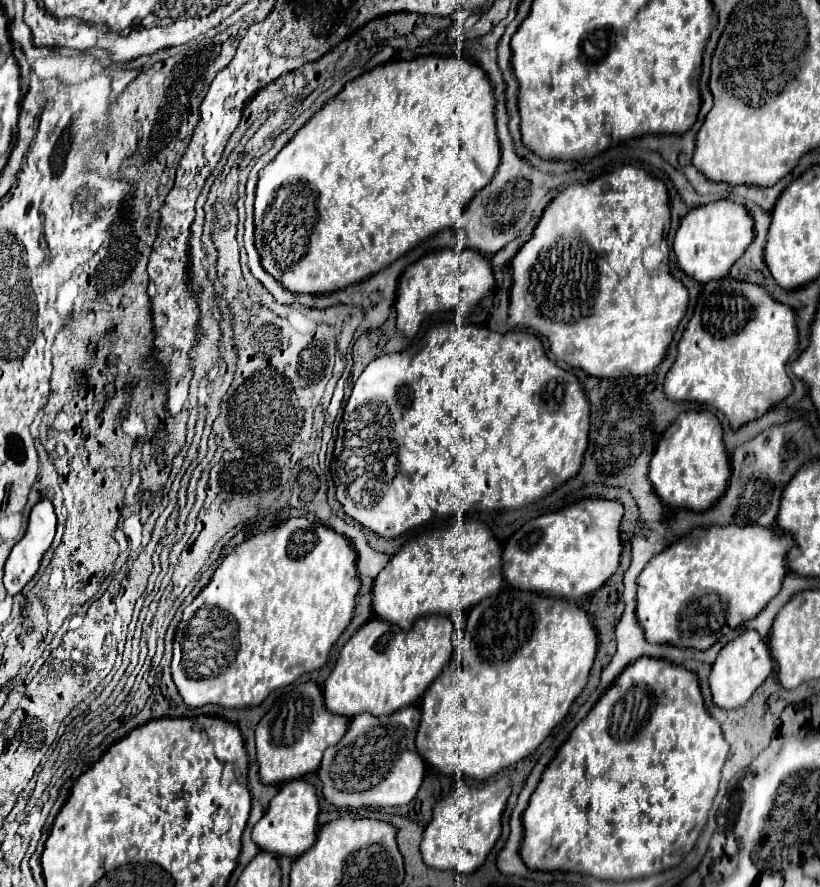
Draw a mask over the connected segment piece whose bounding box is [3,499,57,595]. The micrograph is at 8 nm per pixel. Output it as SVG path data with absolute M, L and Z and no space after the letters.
M39 499L33 509L31 509L31 515L29 515L29 525L27 525L27 531L23 535L21 541L15 543L15 547L11 549L7 561L5 561L5 577L3 577L3 583L5 583L5 589L9 595L17 595L23 591L25 583L33 579L33 575L37 573L39 569L39 563L43 559L43 553L49 549L53 537L55 537L55 525L57 525L57 519L55 519L55 509L53 509L53 503L49 499Z

